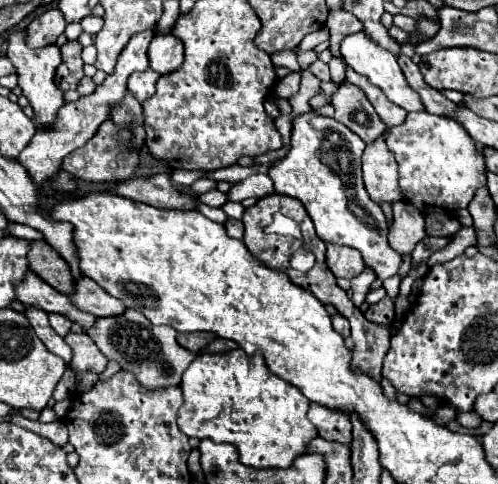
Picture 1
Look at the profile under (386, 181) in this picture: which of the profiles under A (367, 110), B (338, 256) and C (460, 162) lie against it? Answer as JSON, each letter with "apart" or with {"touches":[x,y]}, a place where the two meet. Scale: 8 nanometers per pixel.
{"A":{"touches":[376,139]},"B":"apart","C":{"touches":[396,164]}}

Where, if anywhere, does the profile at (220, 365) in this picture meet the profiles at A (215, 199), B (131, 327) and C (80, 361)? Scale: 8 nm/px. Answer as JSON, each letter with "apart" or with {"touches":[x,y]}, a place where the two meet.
{"A":"apart","B":{"touches":[187,367]},"C":"apart"}

